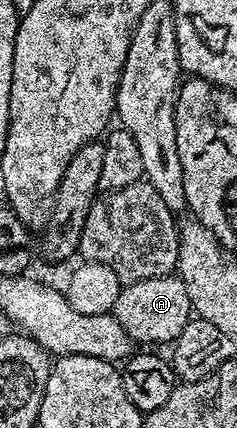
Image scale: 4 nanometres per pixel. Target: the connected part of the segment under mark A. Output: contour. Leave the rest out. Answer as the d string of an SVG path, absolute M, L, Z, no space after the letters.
M177 275L123 285L112 312L131 342L139 341L142 347L169 346L192 319L188 291L184 291L184 283Z

